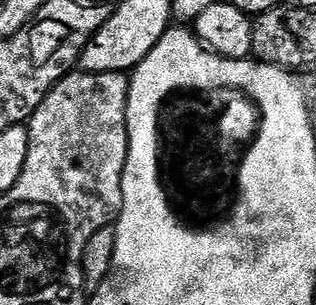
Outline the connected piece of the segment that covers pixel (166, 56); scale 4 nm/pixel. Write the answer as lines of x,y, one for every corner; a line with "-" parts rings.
173,26
154,45
153,51
131,72
128,84
128,127
138,127
138,117
146,115
148,105
150,111
158,110
156,100
171,87
213,83
216,79
213,73
224,73
231,65
231,60
207,50
187,26

